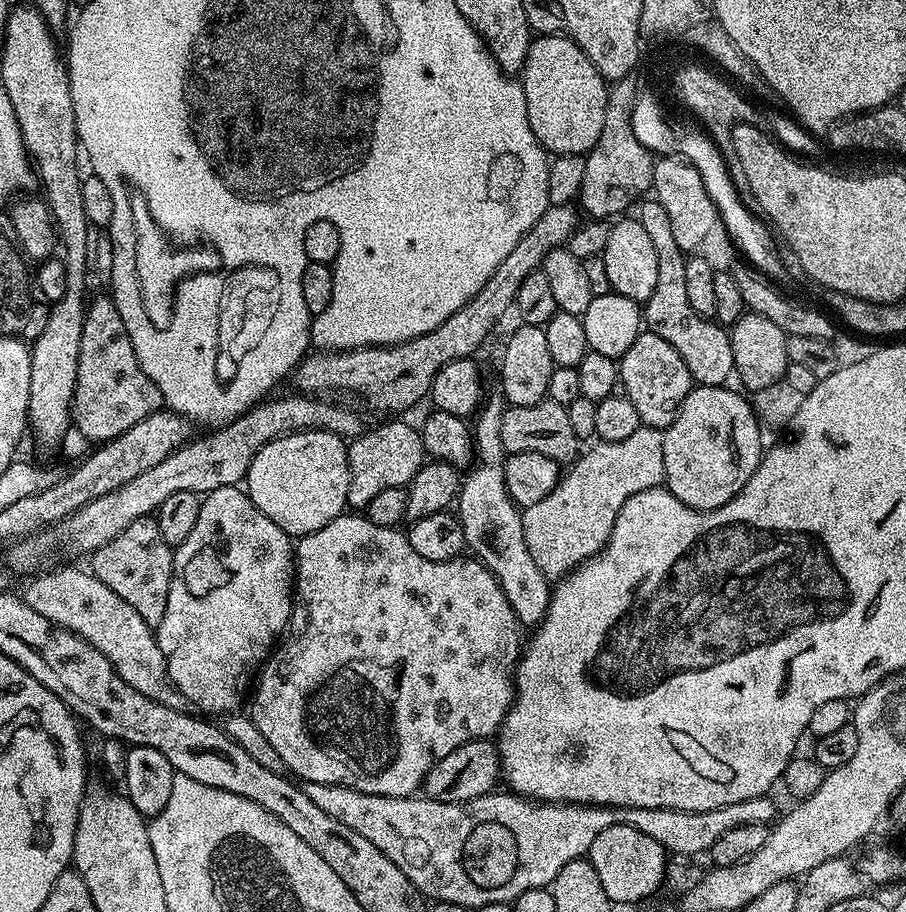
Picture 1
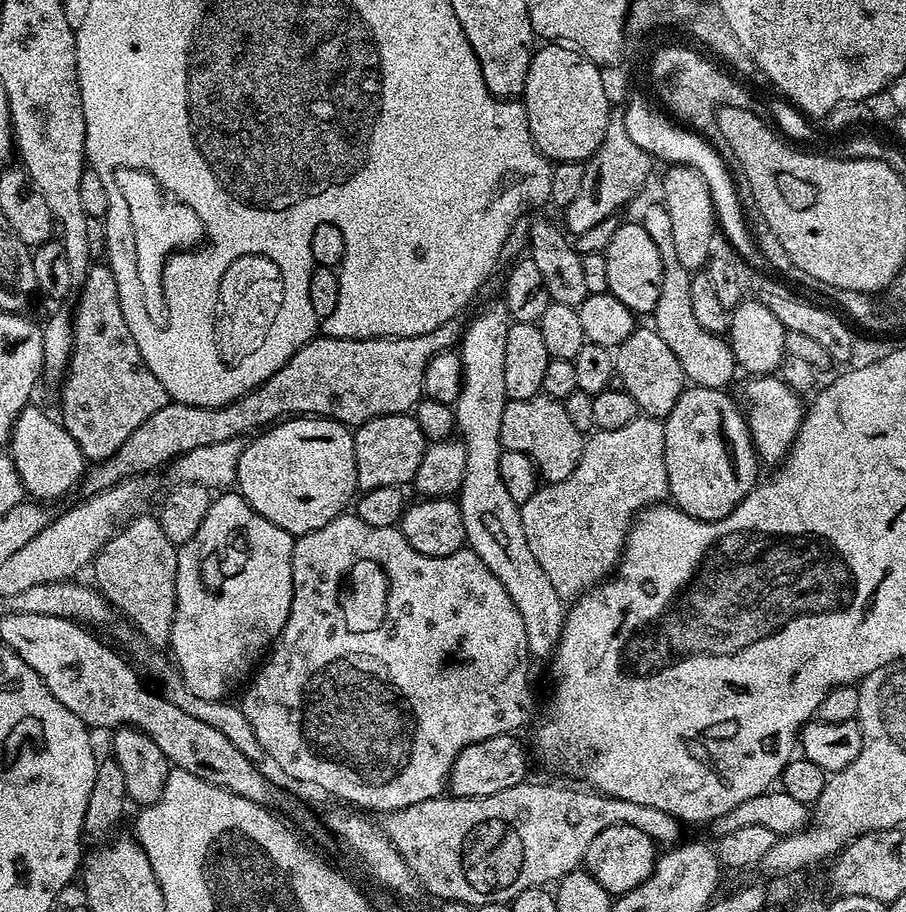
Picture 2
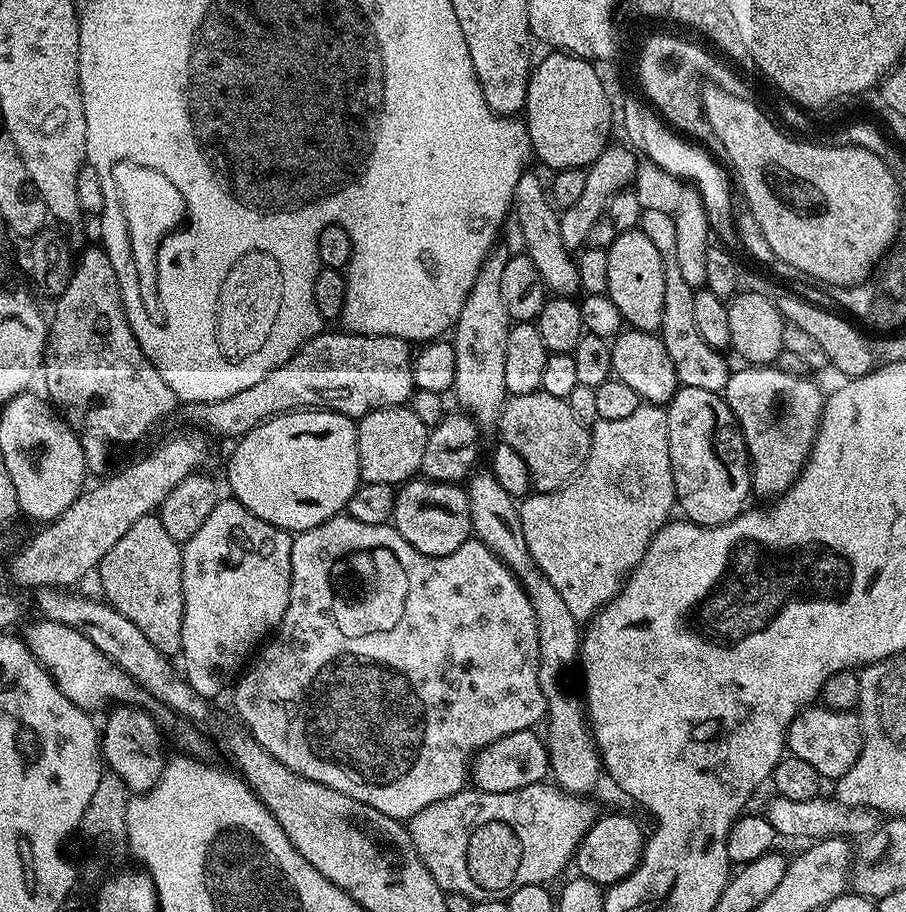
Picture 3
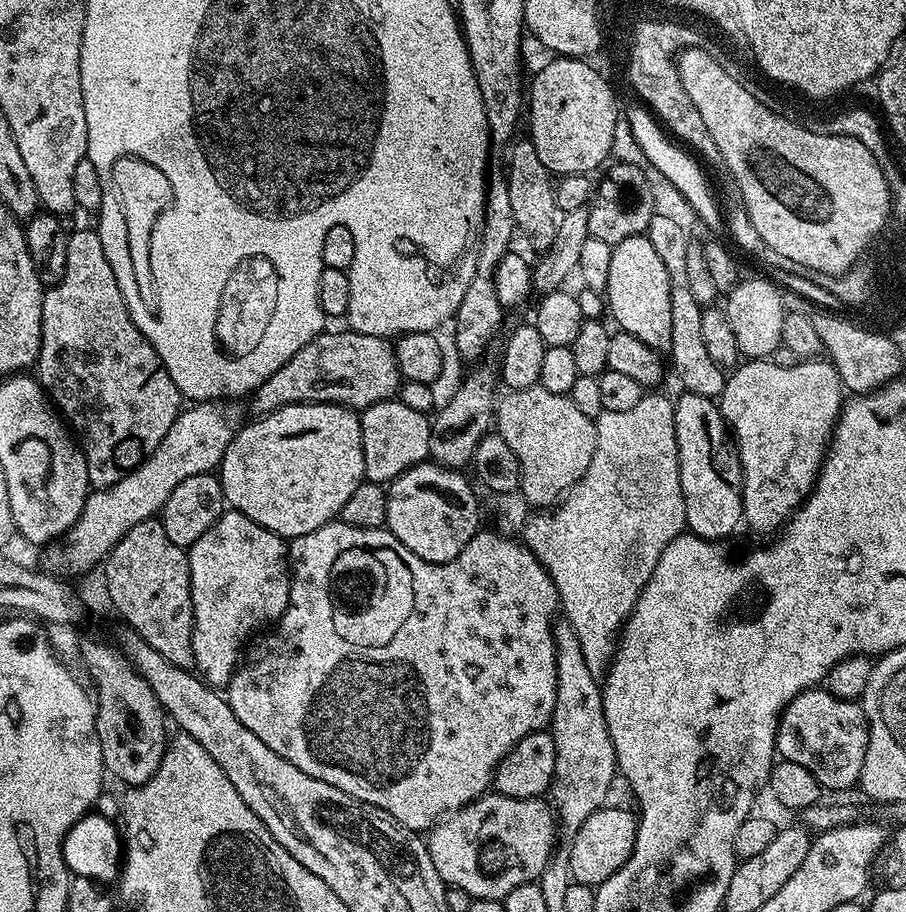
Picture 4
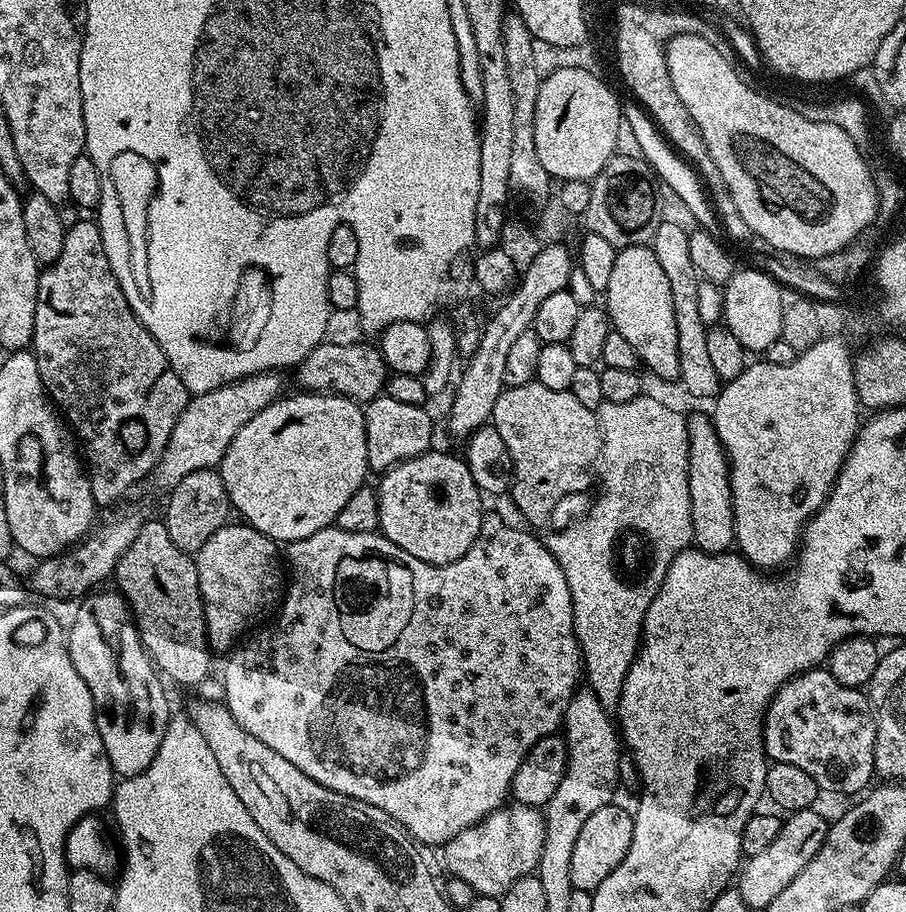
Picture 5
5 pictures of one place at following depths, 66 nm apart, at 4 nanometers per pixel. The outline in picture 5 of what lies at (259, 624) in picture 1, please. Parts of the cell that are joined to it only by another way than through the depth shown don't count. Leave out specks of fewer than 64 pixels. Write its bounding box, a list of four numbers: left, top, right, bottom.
[194,522,282,653]

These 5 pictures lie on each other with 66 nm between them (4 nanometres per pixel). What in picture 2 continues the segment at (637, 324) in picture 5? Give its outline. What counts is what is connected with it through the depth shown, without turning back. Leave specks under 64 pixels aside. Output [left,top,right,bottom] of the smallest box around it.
[603,222,662,314]

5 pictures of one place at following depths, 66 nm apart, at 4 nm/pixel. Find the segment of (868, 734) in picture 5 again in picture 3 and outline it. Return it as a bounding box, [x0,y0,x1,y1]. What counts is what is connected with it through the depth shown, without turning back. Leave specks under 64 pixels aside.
[786,706,863,782]

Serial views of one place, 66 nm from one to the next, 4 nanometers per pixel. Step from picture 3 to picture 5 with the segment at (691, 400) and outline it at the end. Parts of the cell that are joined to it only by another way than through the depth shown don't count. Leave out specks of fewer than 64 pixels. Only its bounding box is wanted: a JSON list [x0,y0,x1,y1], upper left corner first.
[688,415,736,553]

